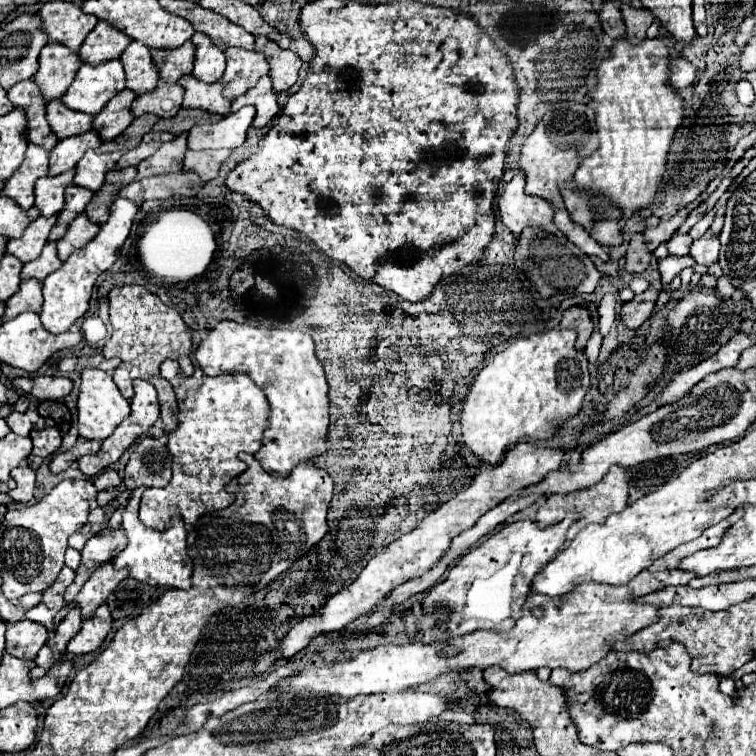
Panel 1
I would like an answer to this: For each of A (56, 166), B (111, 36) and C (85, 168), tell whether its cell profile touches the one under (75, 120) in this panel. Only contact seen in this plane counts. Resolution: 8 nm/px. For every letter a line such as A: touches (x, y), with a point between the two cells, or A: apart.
A: touches (75, 135)
B: apart
C: apart

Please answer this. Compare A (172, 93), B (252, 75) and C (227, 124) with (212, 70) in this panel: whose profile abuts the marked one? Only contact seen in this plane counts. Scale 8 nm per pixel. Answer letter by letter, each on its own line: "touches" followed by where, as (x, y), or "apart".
A: apart
B: touches (225, 65)
C: apart

